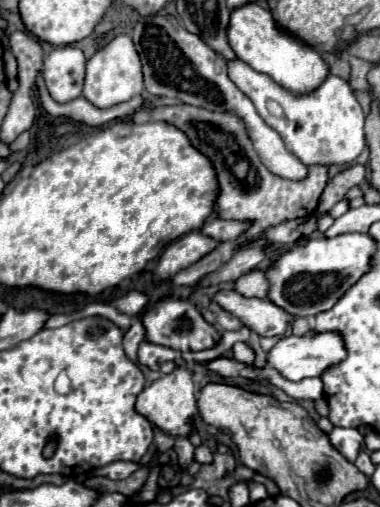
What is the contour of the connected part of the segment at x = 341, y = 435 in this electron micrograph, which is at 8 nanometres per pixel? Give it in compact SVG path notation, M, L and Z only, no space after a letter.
M334 428L330 434L328 434L332 446L350 462L356 460L362 444L364 444L364 438L362 434L356 430L356 428Z

